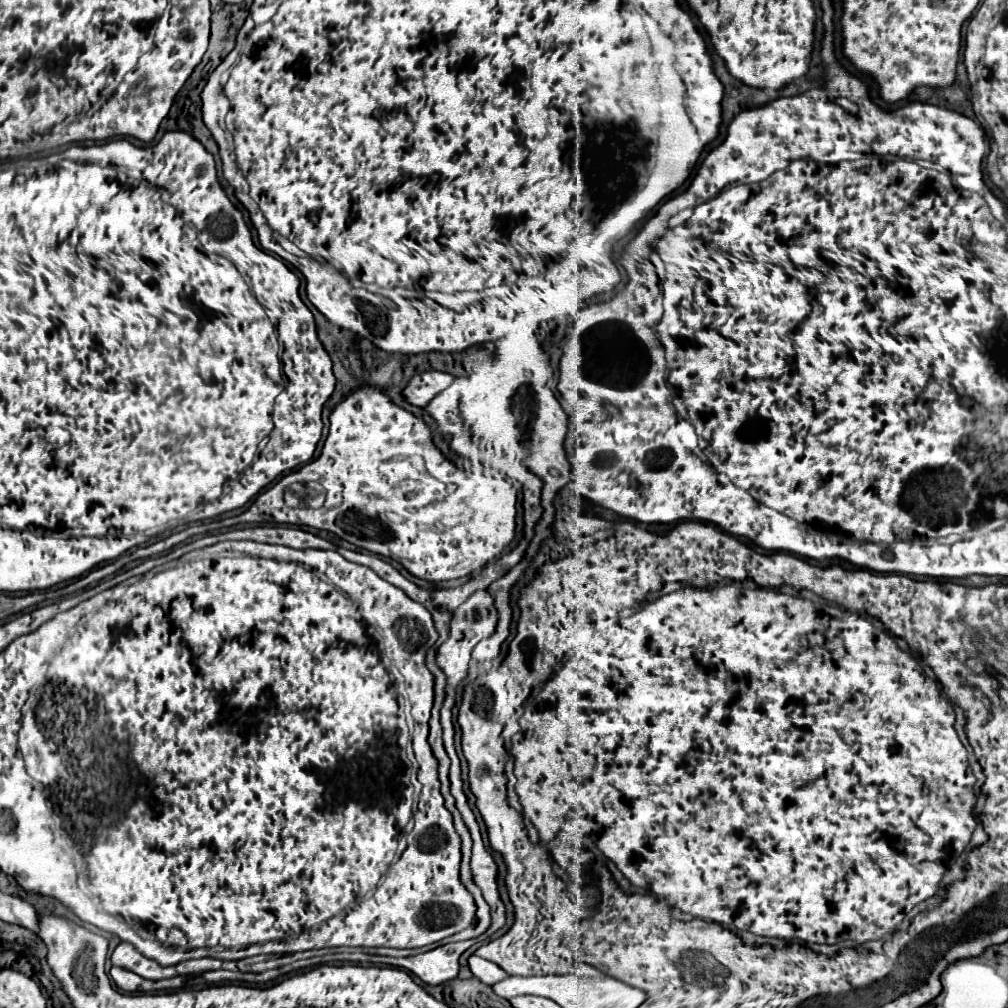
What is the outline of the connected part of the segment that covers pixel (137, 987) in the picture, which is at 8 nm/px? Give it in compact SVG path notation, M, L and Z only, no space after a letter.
M112 967L110 969L110 977L114 979L114 983L128 993L142 993L144 991L144 979L128 969L122 967Z

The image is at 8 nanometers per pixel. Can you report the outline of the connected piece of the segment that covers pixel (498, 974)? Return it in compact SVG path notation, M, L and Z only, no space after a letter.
M472 955L472 957L468 959L468 967L470 967L470 971L474 973L474 977L478 977L478 979L480 979L482 983L486 983L486 985L500 983L502 979L508 977L508 973L506 973L502 967L498 967L496 963L492 963L492 961L488 961L488 959L482 959L482 957L478 957L478 955Z

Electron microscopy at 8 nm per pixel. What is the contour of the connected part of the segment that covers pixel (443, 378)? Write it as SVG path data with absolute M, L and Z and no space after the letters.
M426 371L410 379L408 387L404 389L404 395L408 403L424 407L428 405L440 391L450 387L454 383L454 375L446 371Z

